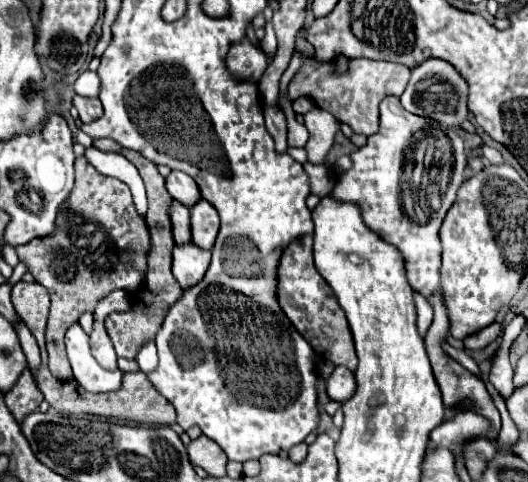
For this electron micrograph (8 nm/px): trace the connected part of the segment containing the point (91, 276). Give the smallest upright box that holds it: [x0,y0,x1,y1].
[16,155,150,381]

